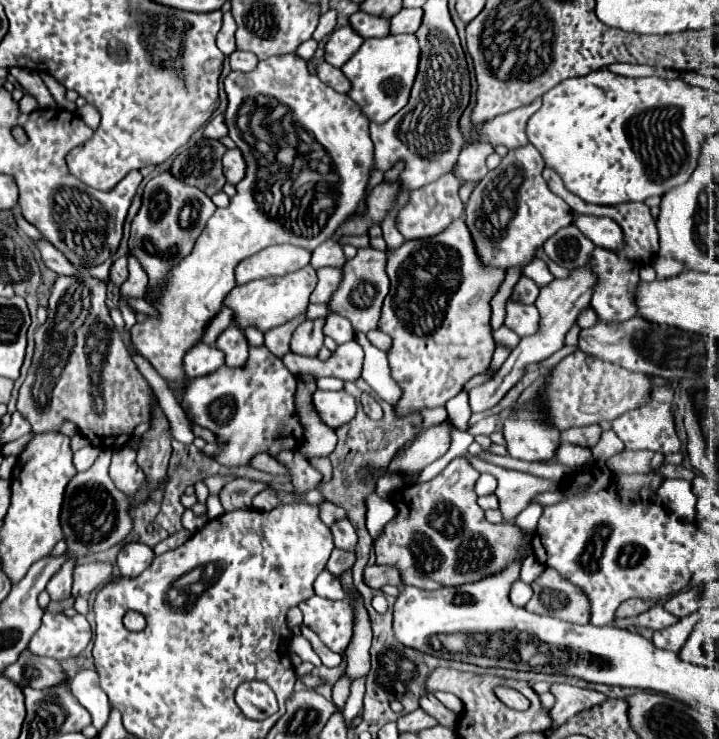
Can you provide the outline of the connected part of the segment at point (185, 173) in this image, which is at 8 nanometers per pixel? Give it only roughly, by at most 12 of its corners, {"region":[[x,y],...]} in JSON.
{"region":[[199,139],[179,153],[171,173],[209,197],[223,189],[225,145]]}

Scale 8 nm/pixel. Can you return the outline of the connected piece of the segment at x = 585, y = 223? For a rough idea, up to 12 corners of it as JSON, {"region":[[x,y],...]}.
{"region":[[577,215],[573,225],[597,247],[617,251],[623,233],[613,219]]}

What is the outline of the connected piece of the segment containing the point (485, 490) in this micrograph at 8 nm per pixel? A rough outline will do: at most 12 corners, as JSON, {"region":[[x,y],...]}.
{"region":[[483,473],[475,485],[477,496],[497,489],[497,479]]}

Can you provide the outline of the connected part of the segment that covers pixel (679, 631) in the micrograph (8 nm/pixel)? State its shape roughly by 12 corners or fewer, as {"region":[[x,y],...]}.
{"region":[[701,613],[653,633],[653,643],[679,653]]}

